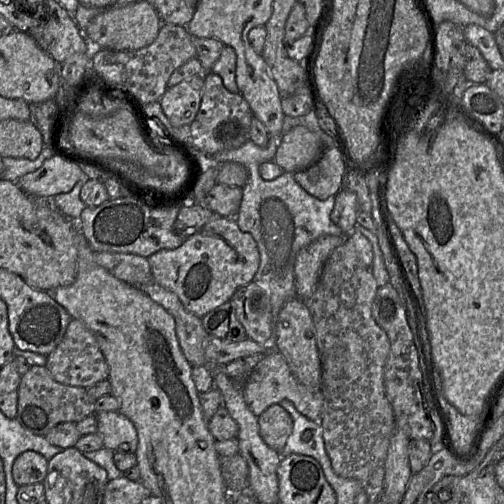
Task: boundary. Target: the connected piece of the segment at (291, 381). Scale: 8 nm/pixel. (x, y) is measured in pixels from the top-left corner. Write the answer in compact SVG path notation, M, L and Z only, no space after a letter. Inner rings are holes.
M268 351L254 370L247 376L244 381L244 397L247 405L257 417L269 406L279 404L283 400L288 400L309 420L321 423L324 403L322 390L312 391L300 384L279 351Z

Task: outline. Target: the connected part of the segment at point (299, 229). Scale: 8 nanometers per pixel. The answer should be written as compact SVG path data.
M259 160L259 162L246 162L245 167L248 170L248 181L242 188L243 198L235 219L240 230L250 233L257 244L260 253L260 264L253 281L259 285L269 297L271 313L275 325L275 321L283 305L289 299L297 297L294 282L294 263L297 253L320 236L333 235L344 238L344 233L330 218L330 214L335 205L335 196L330 196L326 200L319 200L308 194L296 182L294 178L295 172L284 172L276 179L266 181L259 173L259 167L262 163L261 160Z

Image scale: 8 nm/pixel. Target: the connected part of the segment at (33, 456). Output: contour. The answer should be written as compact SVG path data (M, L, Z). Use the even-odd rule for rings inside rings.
M32 450L24 451L13 463L12 476L19 487L43 482L47 466L48 460L43 455Z

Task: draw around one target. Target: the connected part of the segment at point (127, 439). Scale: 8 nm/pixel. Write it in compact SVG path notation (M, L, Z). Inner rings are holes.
M120 411L96 412L97 433L103 438L103 447L119 452L135 453L137 430L132 421Z

